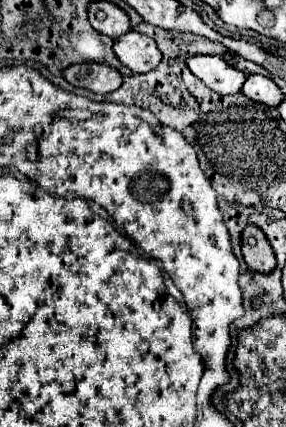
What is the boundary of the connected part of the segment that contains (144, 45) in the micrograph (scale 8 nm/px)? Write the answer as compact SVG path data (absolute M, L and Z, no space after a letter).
M133 30L117 38L113 44L113 50L119 62L127 66L131 72L149 72L157 68L161 62L161 52L155 40Z

